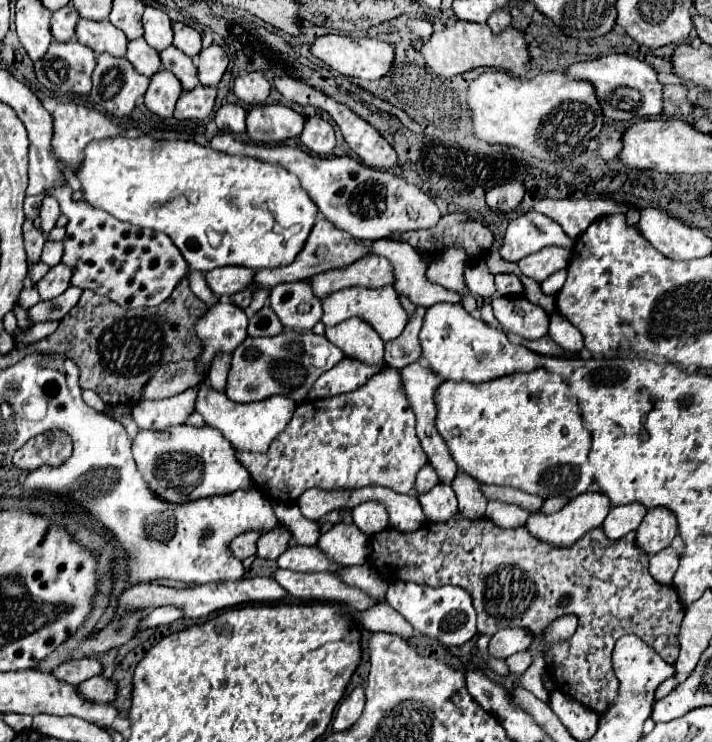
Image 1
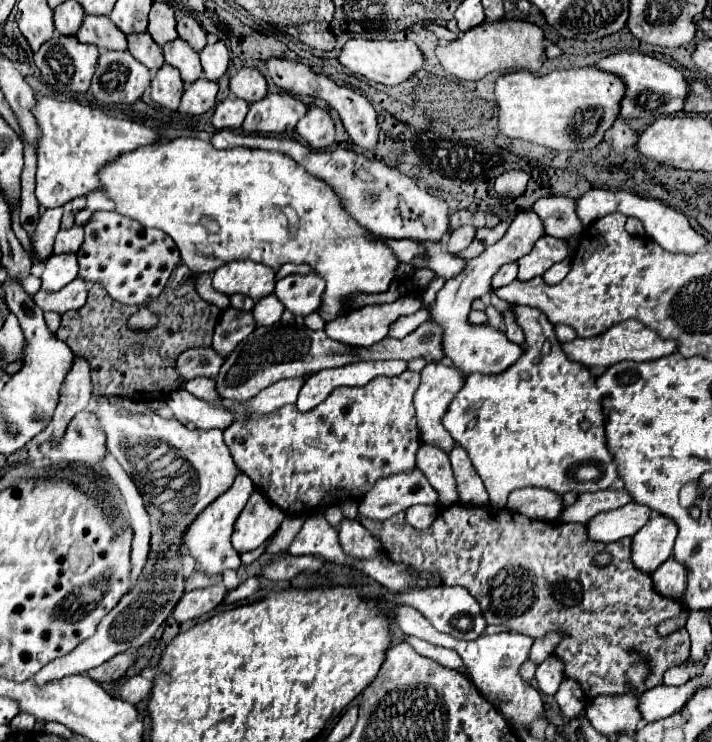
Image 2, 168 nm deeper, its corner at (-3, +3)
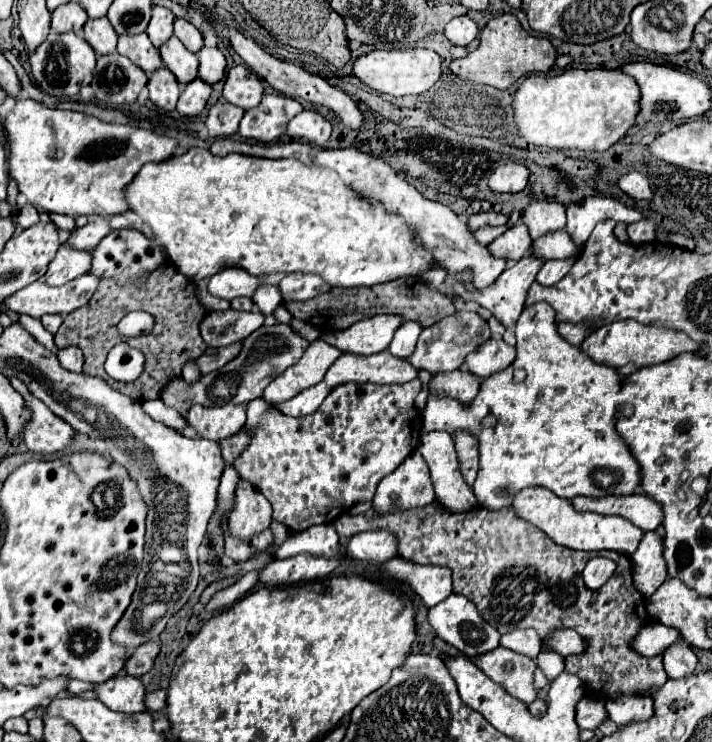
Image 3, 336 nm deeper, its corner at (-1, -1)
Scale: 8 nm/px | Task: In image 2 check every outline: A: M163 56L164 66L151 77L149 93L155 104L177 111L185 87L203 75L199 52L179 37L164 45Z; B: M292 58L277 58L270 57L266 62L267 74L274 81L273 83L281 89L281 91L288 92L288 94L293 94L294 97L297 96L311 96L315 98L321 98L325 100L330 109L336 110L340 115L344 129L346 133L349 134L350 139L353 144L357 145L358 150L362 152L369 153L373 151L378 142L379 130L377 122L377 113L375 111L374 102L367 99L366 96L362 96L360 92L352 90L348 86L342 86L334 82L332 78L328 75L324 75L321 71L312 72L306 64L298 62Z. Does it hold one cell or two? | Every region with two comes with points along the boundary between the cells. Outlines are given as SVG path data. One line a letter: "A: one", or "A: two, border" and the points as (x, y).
A: two, border (165, 63), (169, 63), (178, 71), (185, 86)
B: one

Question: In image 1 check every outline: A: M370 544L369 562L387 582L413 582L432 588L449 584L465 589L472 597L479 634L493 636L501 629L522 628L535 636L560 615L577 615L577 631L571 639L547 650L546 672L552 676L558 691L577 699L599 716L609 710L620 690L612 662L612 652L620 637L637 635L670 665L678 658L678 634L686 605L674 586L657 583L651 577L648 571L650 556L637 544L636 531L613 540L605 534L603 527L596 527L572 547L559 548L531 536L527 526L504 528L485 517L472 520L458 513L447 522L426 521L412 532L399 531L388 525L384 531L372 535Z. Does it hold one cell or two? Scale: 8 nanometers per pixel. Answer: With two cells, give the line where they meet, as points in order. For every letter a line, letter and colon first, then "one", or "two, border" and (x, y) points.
A: one

